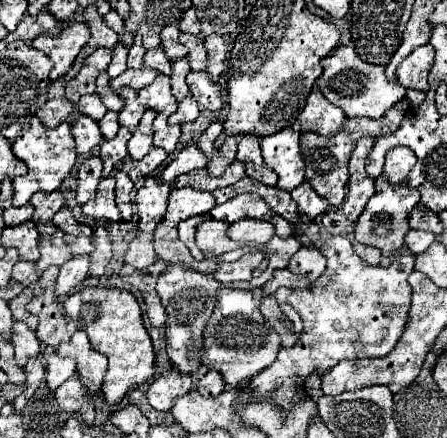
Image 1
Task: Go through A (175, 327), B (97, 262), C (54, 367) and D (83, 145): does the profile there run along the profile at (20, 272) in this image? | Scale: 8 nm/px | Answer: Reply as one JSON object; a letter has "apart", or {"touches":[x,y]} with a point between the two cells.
{"A":"apart","B":"apart","C":"apart","D":"apart"}

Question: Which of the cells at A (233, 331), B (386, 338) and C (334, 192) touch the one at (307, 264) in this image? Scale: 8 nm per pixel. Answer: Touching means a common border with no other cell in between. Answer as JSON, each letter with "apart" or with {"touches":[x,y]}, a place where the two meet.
{"A":{"touches":[299,274]},"B":{"touches":[325,263]},"C":"apart"}

